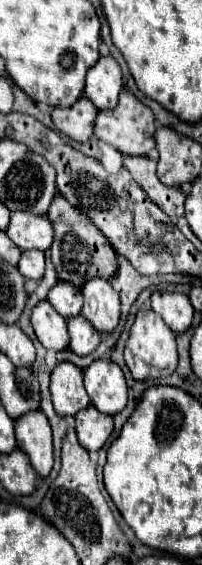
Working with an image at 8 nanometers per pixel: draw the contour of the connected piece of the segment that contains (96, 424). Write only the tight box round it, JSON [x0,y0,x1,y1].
[75,405,113,451]

